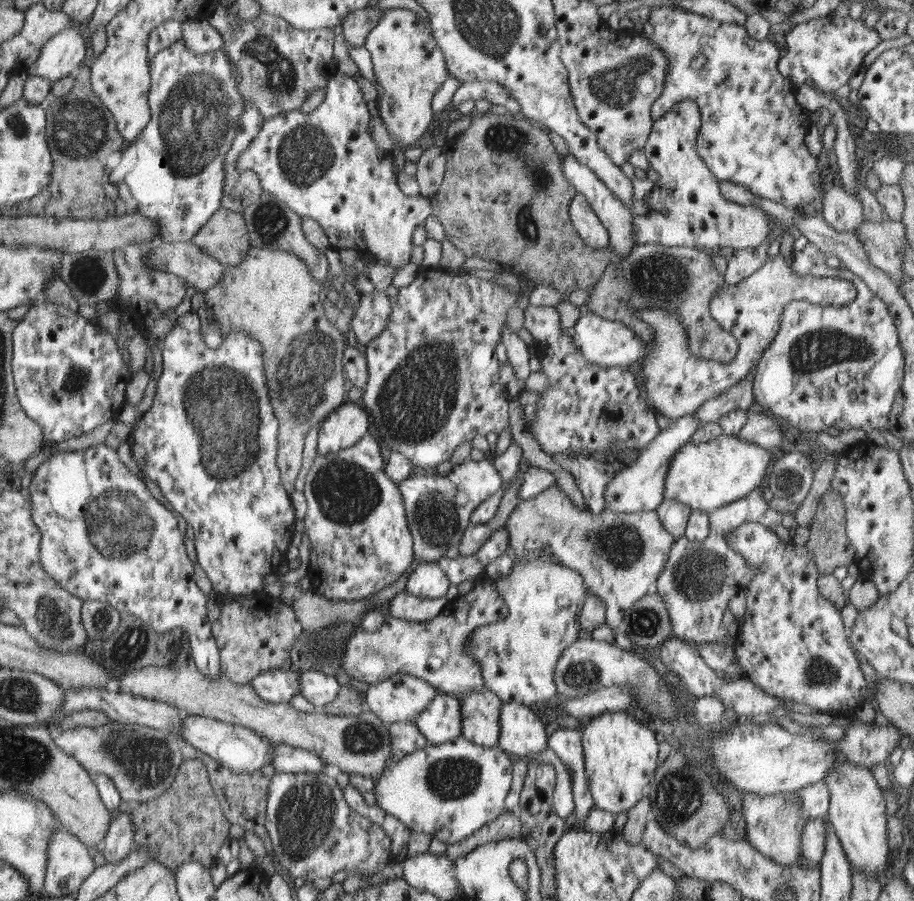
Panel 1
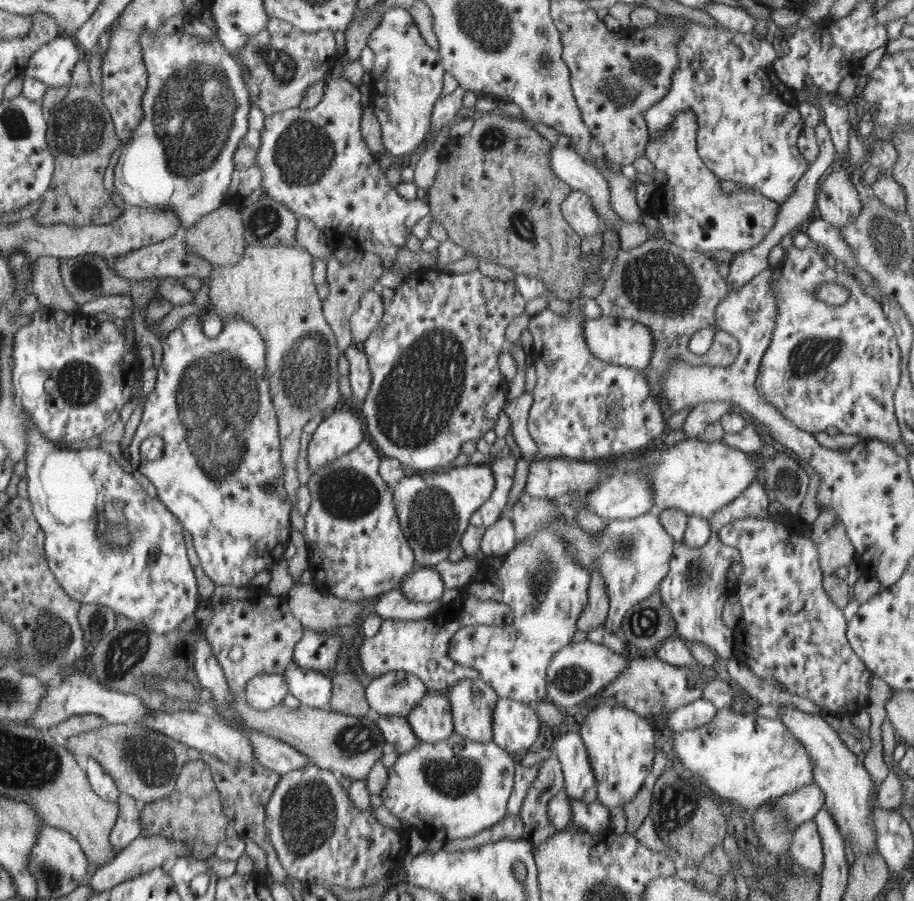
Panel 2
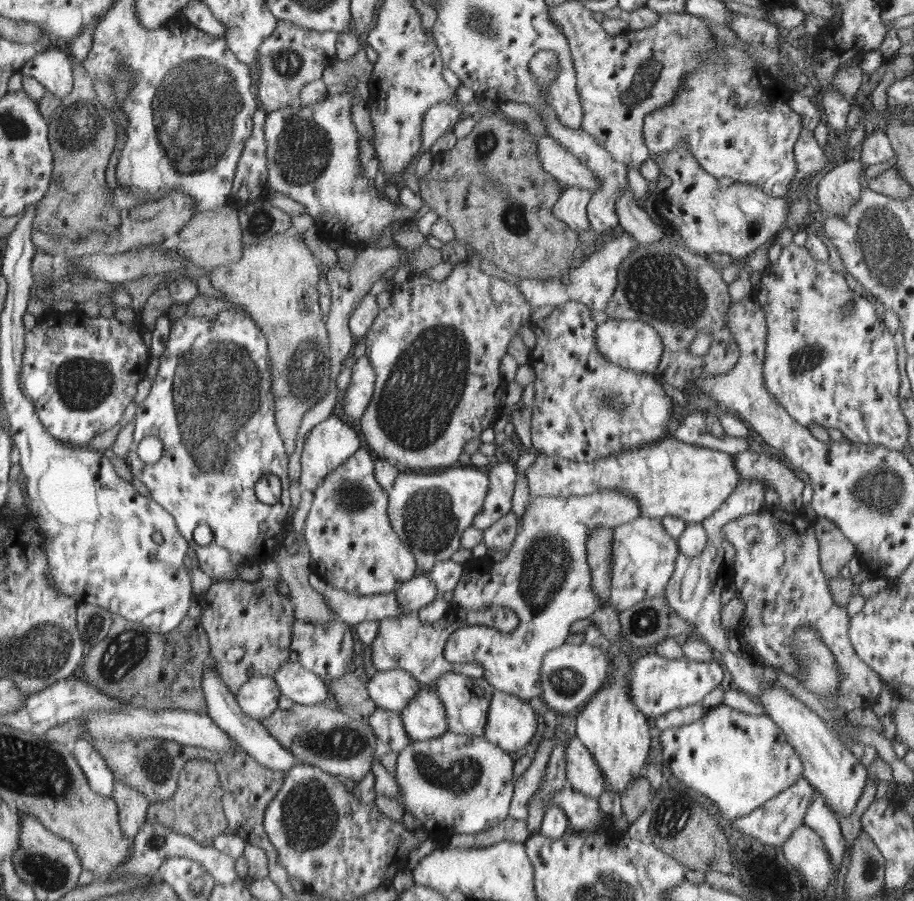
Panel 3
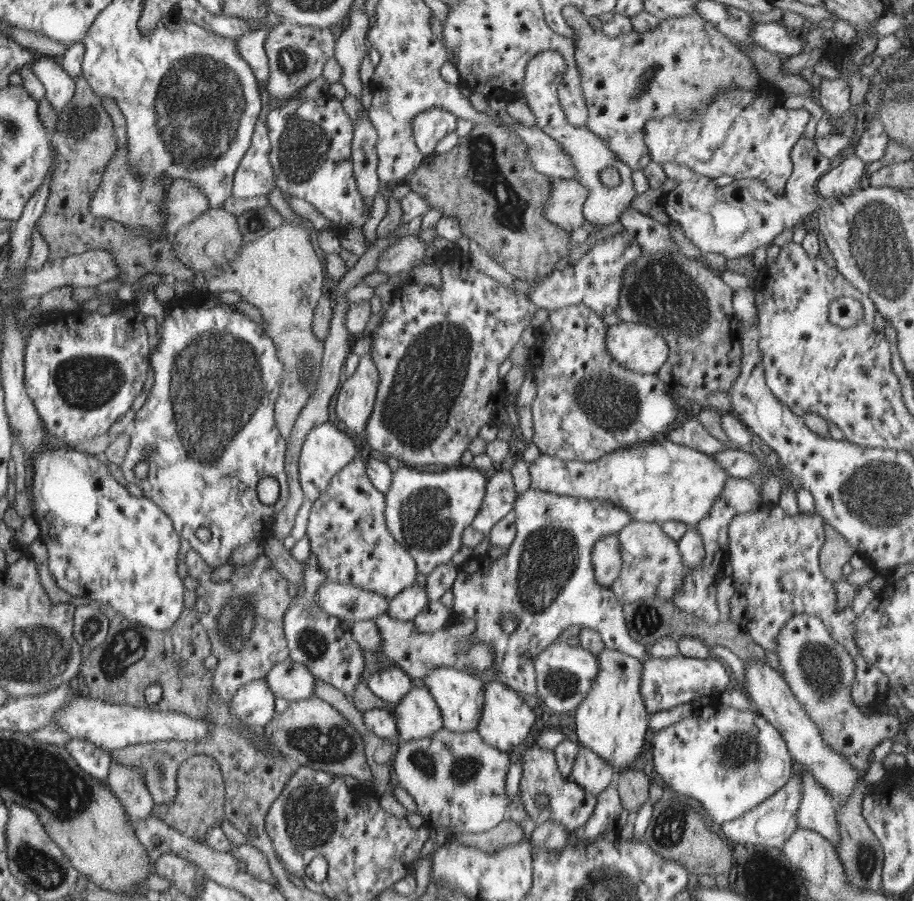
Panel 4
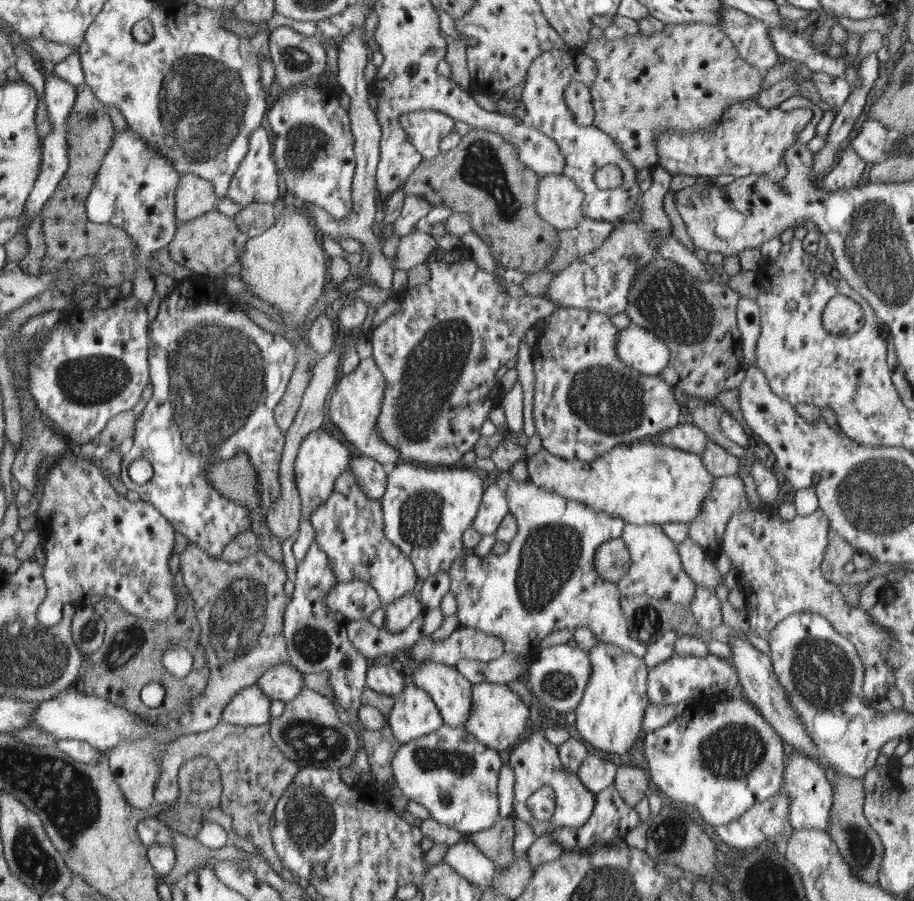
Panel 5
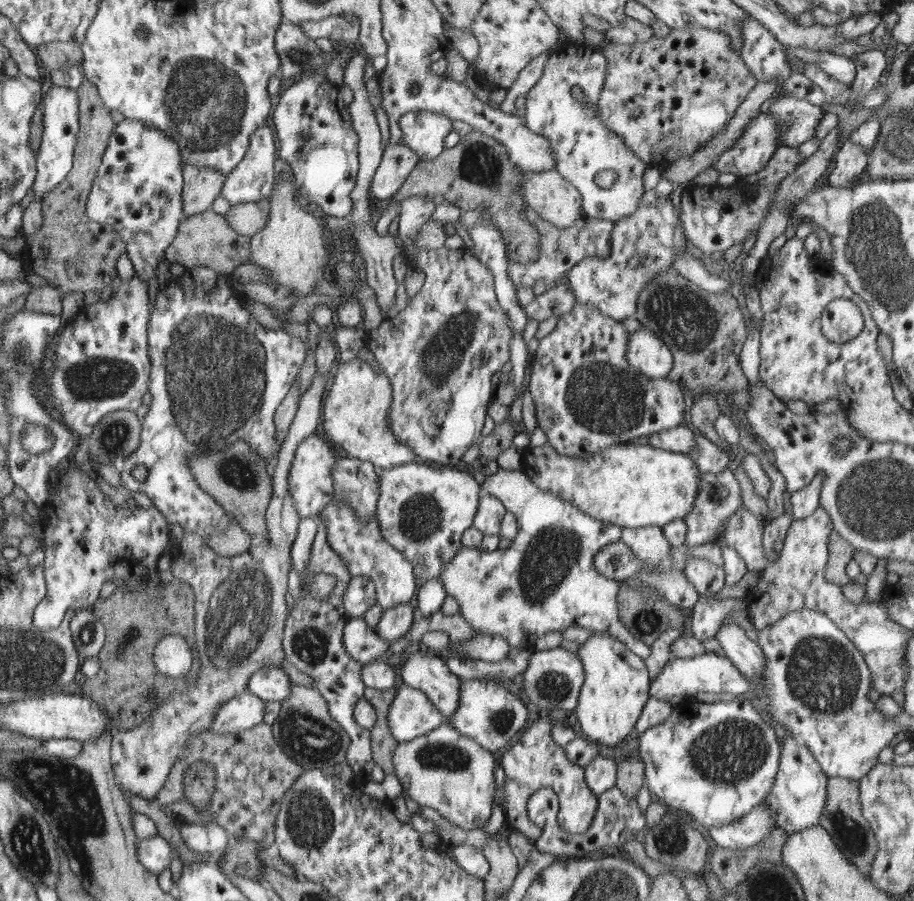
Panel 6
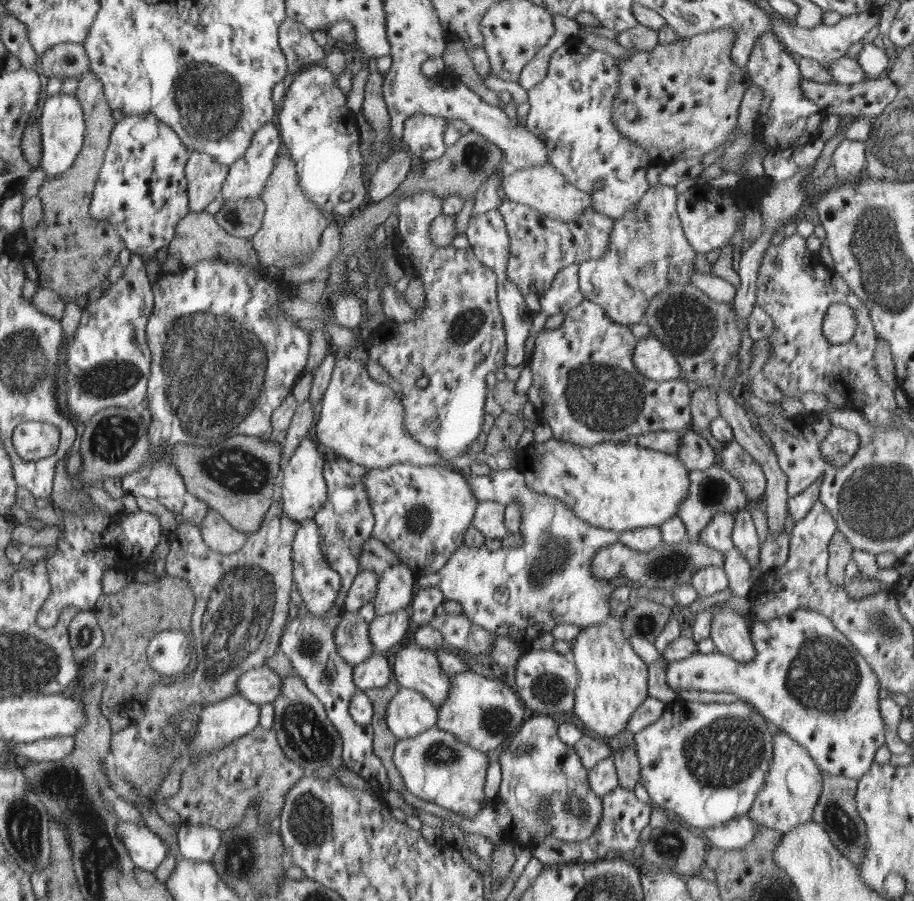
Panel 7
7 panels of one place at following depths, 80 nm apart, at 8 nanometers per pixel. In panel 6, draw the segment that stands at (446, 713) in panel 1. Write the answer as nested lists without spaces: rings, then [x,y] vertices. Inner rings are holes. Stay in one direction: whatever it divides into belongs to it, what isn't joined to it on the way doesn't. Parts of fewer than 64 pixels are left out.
[[[404,685],[396,694],[387,714],[387,725],[397,742],[409,741],[432,732],[446,722],[445,716],[430,702],[422,690]]]

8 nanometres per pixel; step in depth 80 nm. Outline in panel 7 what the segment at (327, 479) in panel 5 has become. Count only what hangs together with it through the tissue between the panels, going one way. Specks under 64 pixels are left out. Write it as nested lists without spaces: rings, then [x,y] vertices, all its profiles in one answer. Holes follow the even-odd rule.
[[[308,436],[297,446],[296,452],[281,469],[276,497],[280,501],[282,512],[296,523],[314,518],[318,510],[329,500],[326,482],[322,476],[323,466],[324,449],[314,440],[313,436]]]

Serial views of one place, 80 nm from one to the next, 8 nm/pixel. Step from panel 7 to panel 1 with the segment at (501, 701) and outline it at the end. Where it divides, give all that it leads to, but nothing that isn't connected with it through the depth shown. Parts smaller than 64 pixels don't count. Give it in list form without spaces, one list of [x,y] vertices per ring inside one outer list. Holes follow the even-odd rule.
[[[503,702],[499,718],[499,747],[516,756],[537,755],[547,749],[549,729],[534,713],[532,706]]]

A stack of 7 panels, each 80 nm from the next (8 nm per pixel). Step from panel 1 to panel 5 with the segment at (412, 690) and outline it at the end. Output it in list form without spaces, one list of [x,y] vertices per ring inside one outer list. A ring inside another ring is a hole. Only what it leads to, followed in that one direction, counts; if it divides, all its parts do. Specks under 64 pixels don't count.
[[[371,662],[367,668],[365,685],[378,694],[395,697],[405,688],[404,675],[390,663]]]

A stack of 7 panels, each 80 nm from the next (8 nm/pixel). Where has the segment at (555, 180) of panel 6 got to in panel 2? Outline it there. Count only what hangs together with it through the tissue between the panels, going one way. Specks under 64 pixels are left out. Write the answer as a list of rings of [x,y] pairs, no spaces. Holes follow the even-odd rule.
[[[572,190],[572,194],[562,202],[560,213],[581,237],[602,234],[604,225],[600,224],[590,198],[582,191]]]

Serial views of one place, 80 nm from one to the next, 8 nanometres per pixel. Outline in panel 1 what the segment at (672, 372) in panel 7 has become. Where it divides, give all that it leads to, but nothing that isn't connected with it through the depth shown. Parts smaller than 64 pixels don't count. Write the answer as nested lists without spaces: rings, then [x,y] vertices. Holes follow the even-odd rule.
[[[582,314],[572,328],[574,346],[591,363],[603,367],[638,367],[645,358],[645,342],[636,334],[634,329],[623,322],[613,321],[598,315]]]

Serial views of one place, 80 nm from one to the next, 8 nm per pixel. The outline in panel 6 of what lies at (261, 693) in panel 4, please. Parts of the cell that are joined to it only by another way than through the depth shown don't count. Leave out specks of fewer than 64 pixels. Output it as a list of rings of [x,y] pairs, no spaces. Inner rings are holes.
[[[246,690],[245,693],[238,694],[218,708],[208,731],[214,734],[242,732],[260,724],[262,716],[264,716],[264,701]]]

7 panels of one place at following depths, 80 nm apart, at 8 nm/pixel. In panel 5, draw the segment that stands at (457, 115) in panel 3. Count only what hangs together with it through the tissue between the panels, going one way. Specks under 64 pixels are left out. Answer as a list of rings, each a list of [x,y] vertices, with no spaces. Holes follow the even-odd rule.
[[[418,110],[398,120],[408,141],[426,160],[440,153],[438,142],[455,129],[455,120],[439,111]]]

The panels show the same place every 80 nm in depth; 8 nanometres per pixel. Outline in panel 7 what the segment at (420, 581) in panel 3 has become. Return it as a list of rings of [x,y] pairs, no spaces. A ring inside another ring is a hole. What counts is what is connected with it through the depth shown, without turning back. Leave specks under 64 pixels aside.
[[[405,610],[376,617],[369,624],[369,637],[372,639],[374,654],[392,650],[404,640],[404,634],[410,624],[410,616]]]

